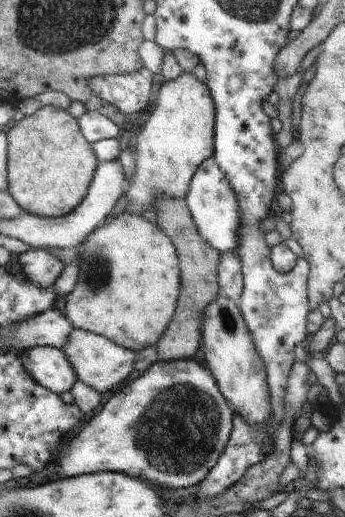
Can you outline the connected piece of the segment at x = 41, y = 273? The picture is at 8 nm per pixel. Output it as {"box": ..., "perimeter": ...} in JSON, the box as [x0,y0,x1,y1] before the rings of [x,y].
{"box":[17,249,64,289],"perimeter":[[[30,249],[21,253],[17,262],[25,278],[41,289],[52,287],[64,266],[60,260],[44,249]]]}

